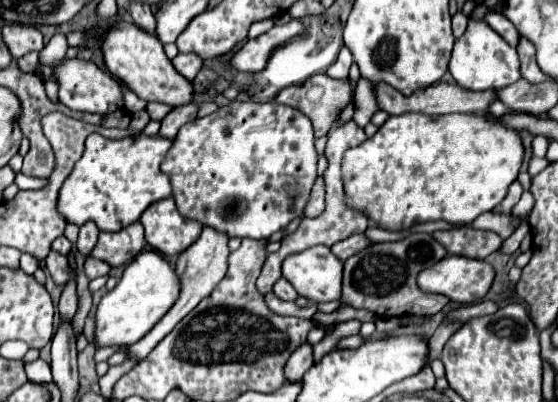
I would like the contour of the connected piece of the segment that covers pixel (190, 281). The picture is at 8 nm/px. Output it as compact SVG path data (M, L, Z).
M203 227L201 229L201 235L199 235L199 239L195 241L195 243L191 243L191 247L187 247L181 255L179 255L179 259L177 259L177 263L175 263L175 269L177 269L177 275L181 277L181 295L179 295L179 299L177 299L177 303L171 307L171 311L139 341L139 343L133 343L131 347L129 347L129 351L127 351L127 355L131 357L131 355L137 355L137 359L145 359L147 355L149 355L149 351L165 337L165 335L169 335L171 331L173 331L173 327L201 301L201 299L205 299L207 295L211 295L211 291L213 291L213 287L223 279L223 275L227 273L227 259L229 259L229 239L227 239L227 235L223 235L221 231L215 231L213 227Z

